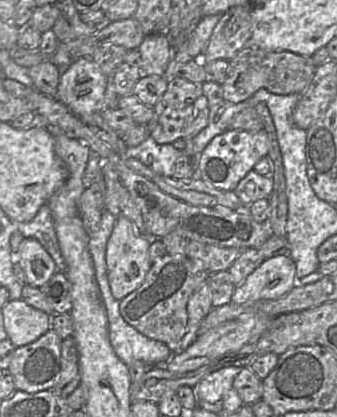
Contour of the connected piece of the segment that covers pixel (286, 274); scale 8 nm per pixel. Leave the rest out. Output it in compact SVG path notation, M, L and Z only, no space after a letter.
M289 255L265 259L234 288L231 302L237 305L275 300L296 285L296 266Z

